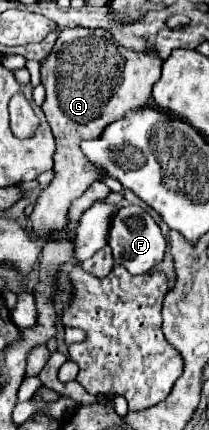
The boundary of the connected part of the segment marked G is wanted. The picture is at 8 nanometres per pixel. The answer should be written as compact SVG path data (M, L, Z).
M78 28L78 36L74 40L62 40L62 44L54 44L48 60L40 62L40 76L42 84L46 86L46 100L42 104L42 110L52 126L54 140L56 140L56 152L54 152L54 178L52 182L40 192L34 212L30 214L32 218L32 228L38 232L40 238L48 236L50 232L58 232L60 228L66 228L66 216L70 204L80 198L86 188L98 180L102 180L106 174L102 168L96 164L90 164L90 160L84 156L80 142L82 140L94 140L98 138L104 128L116 120L122 120L128 112L144 108L150 94L152 86L158 82L162 70L162 58L150 50L150 52L134 52L128 48L122 48L120 44L114 42L110 32L104 28Z

